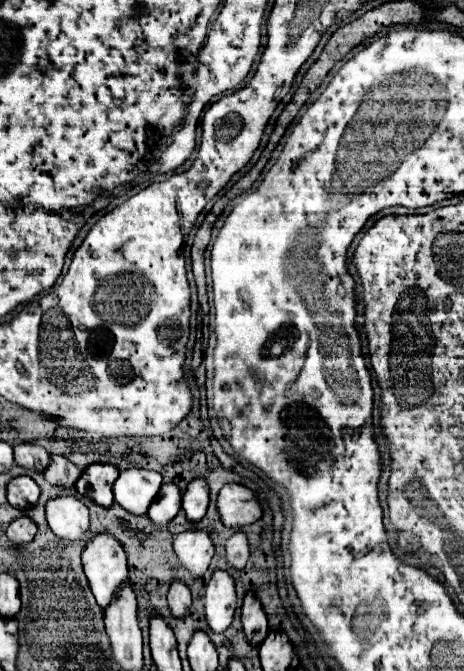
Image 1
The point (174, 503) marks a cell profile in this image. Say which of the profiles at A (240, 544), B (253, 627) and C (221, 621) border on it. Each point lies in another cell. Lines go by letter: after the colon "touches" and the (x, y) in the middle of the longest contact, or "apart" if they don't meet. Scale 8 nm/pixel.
A: apart
B: apart
C: apart

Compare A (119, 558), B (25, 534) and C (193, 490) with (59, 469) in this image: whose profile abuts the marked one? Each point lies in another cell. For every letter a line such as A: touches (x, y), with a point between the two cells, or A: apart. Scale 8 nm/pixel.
A: apart
B: apart
C: apart

